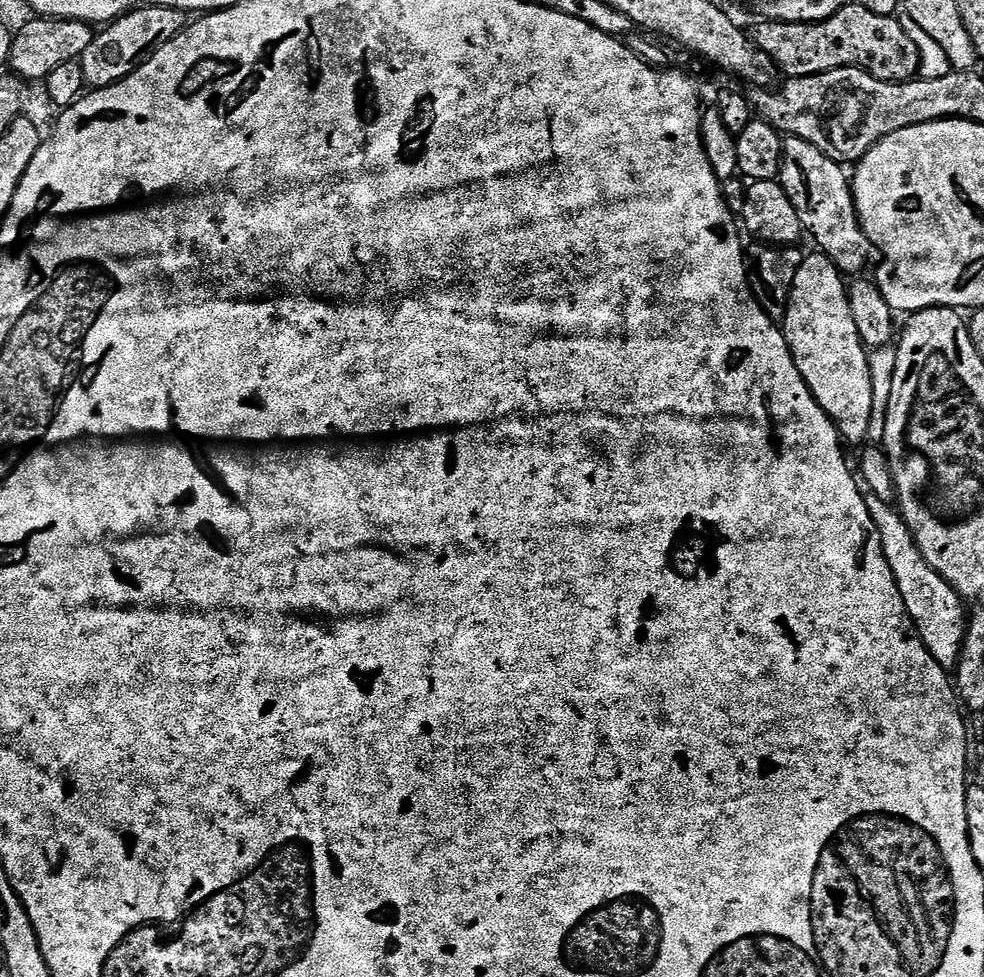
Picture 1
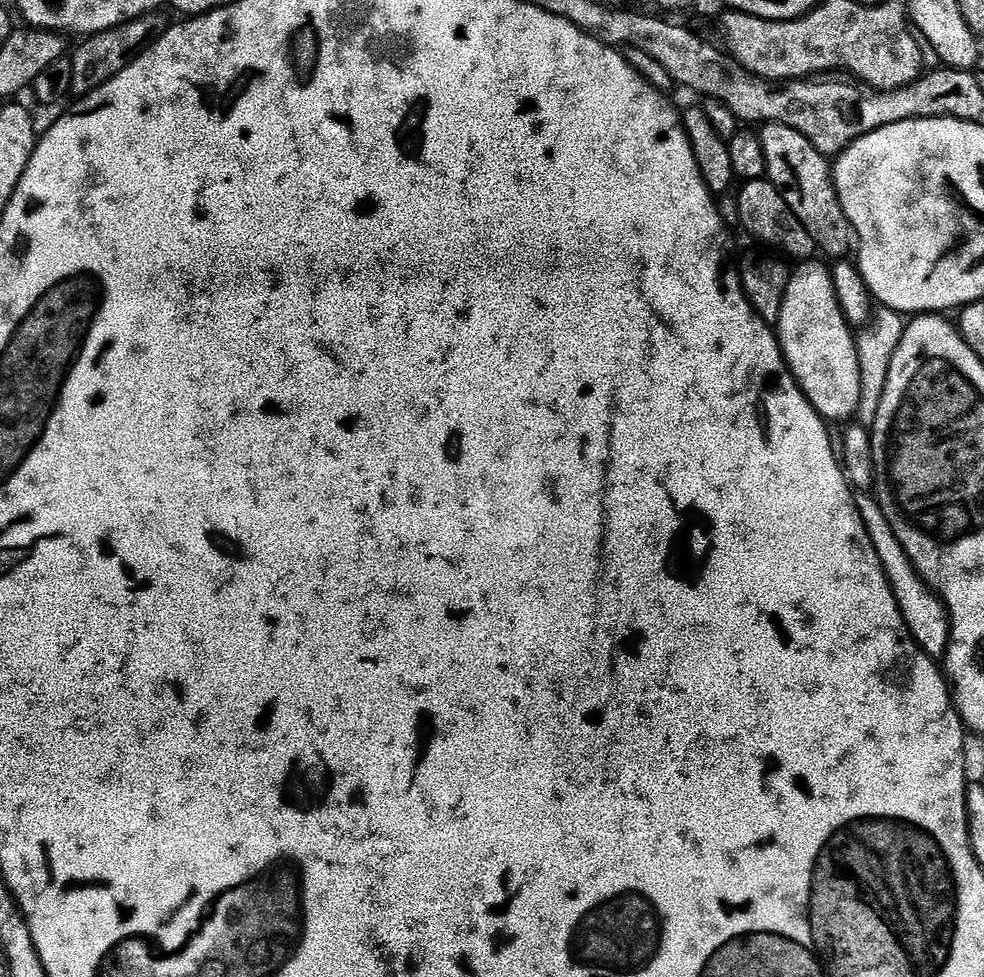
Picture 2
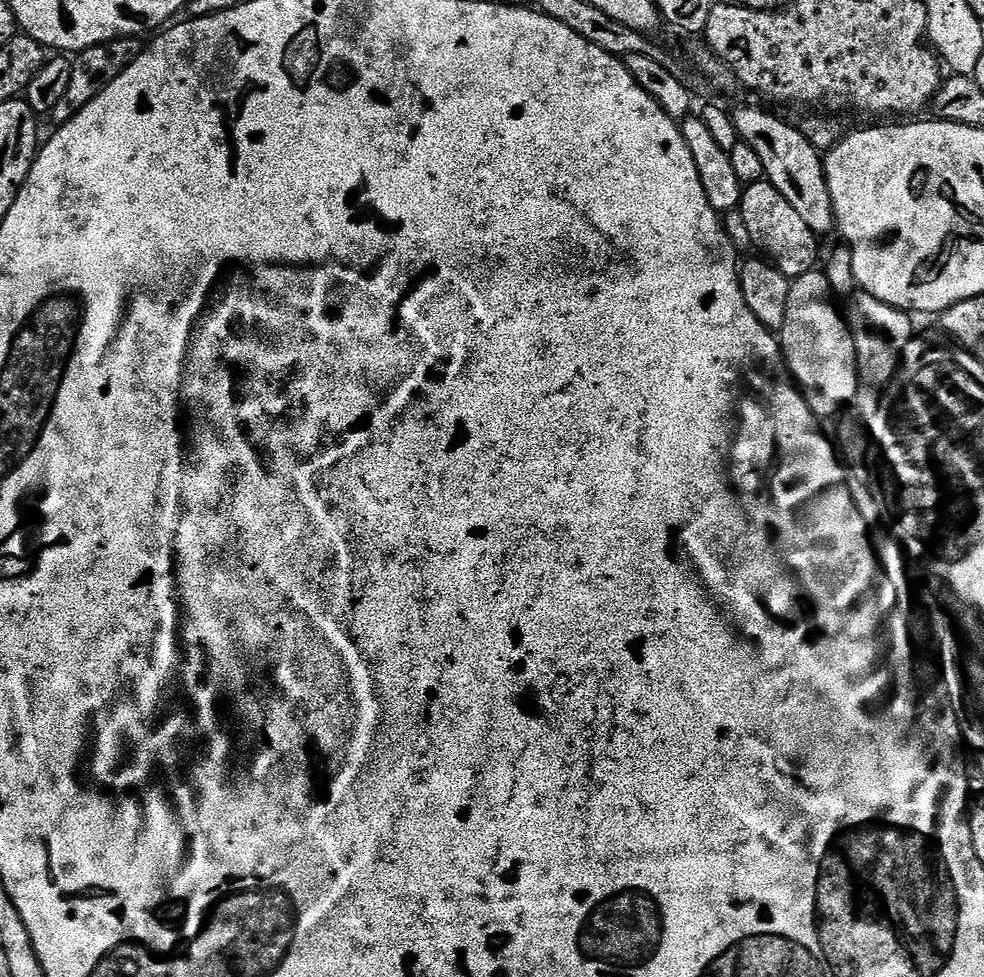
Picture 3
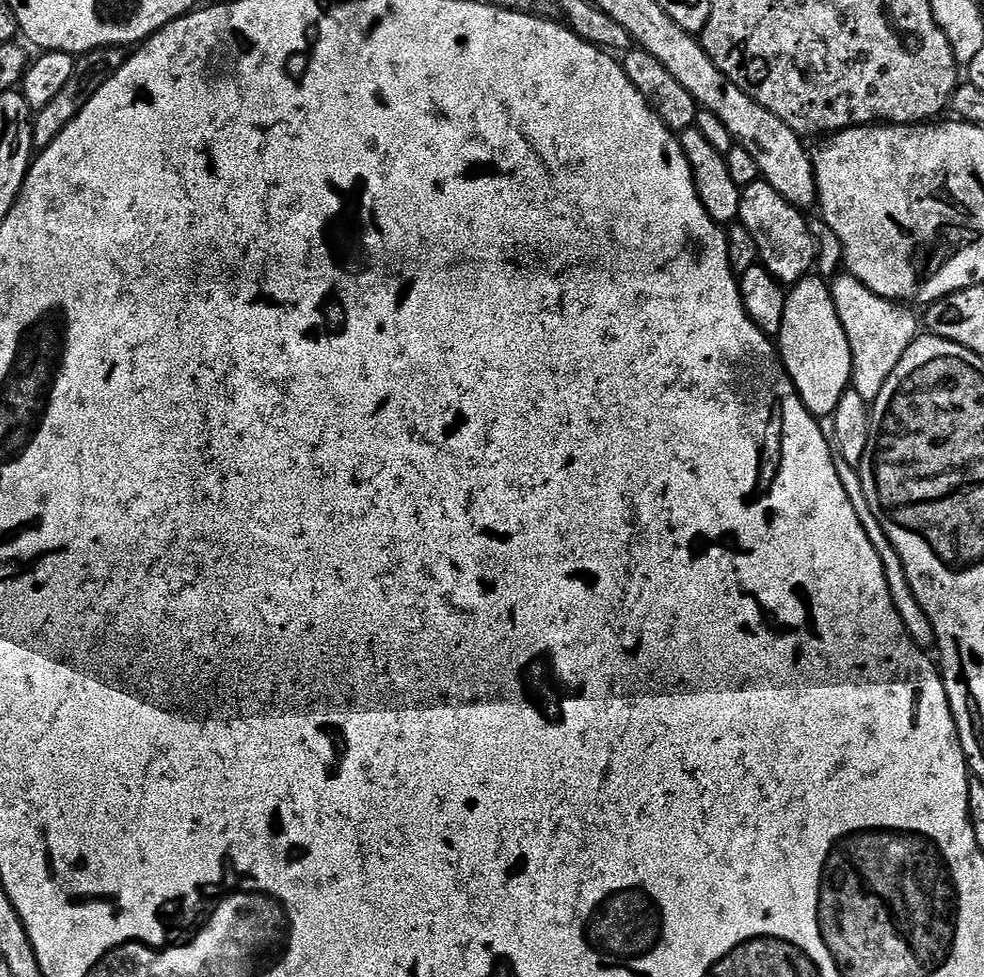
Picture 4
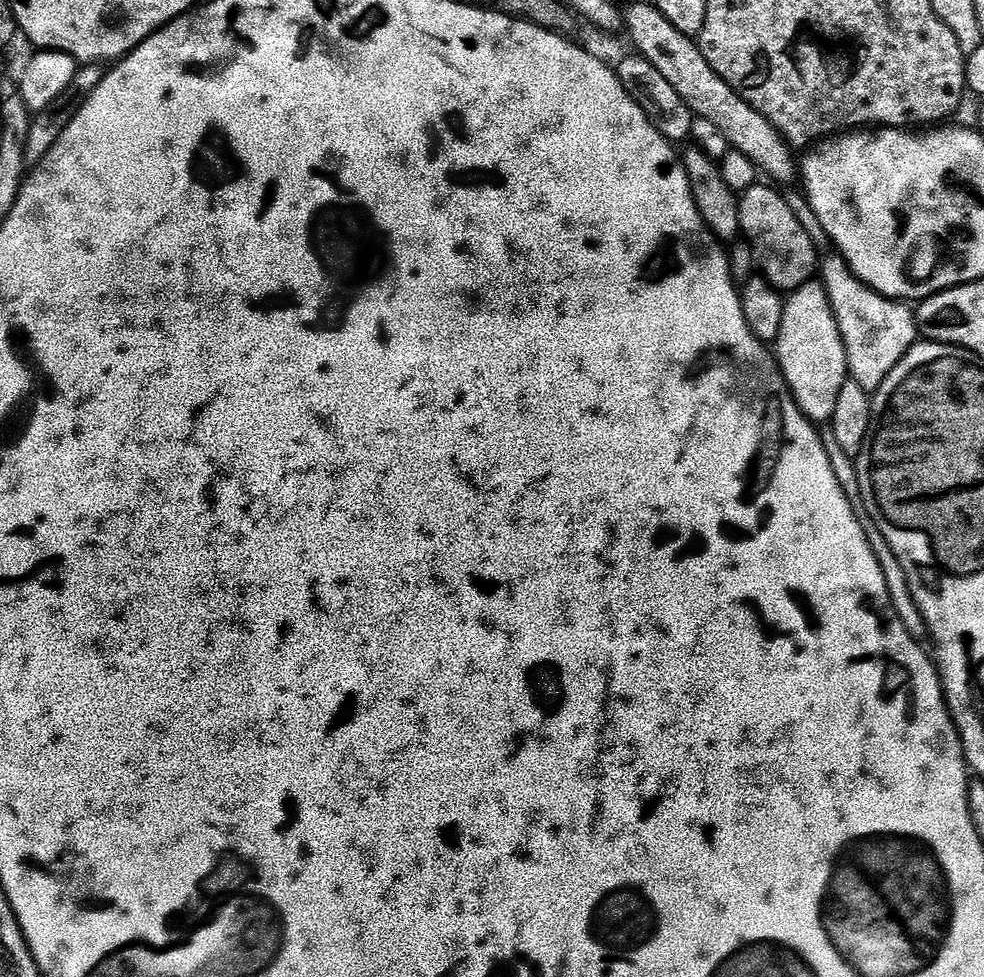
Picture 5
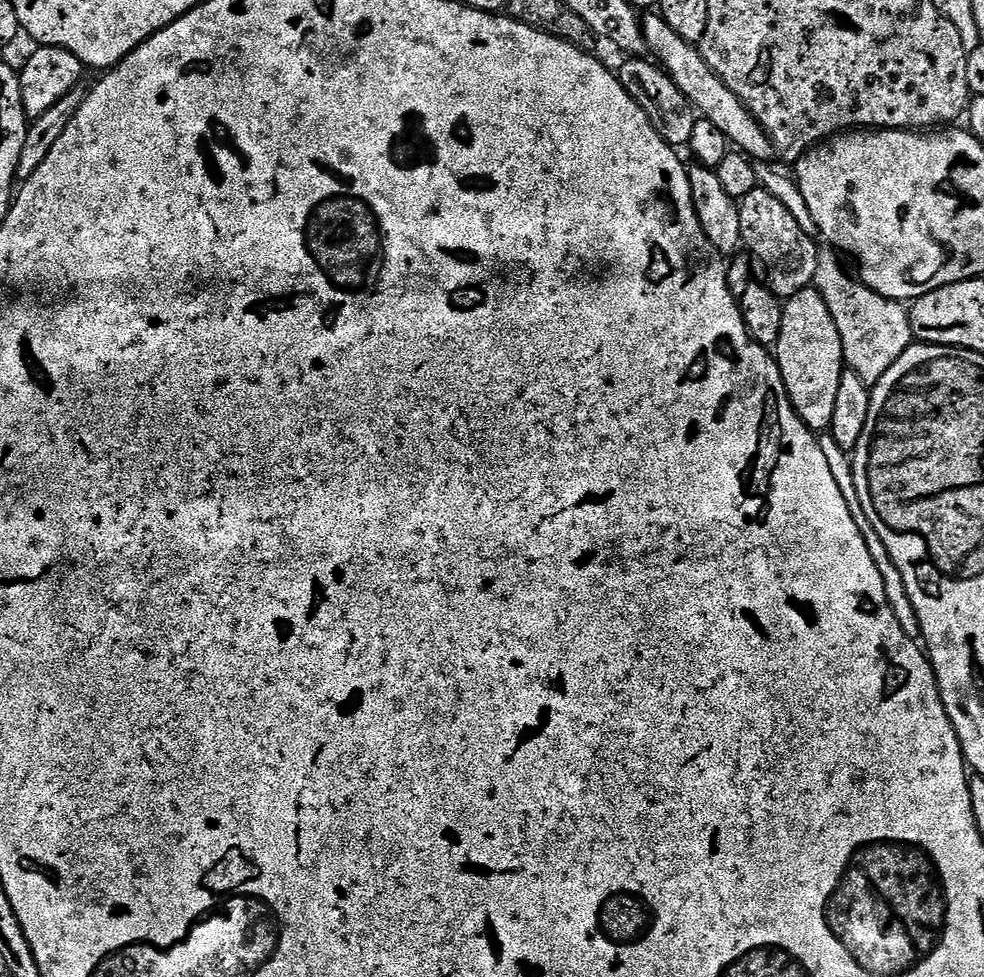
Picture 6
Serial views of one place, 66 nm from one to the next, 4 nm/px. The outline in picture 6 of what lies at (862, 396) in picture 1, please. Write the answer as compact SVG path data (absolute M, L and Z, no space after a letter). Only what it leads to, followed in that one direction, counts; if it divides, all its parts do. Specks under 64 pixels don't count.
M815 286L787 297L783 301L783 306L782 334L774 346L776 364L782 370L782 378L788 391L788 397L792 399L796 413L804 419L804 425L817 434L827 433L832 427L834 410L838 402L838 386L842 382L842 374L846 370L843 342L838 326L831 316L827 302L823 300L822 294Z

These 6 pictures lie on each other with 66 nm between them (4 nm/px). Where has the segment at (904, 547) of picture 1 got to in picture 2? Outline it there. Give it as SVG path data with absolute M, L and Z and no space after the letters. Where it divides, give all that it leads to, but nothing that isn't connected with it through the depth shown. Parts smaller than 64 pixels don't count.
M860 494L856 496L856 505L864 519L866 530L870 534L870 542L874 542L874 550L882 562L884 572L888 575L888 581L900 612L904 616L916 644L926 655L933 658L943 658L948 652L948 646L952 643L952 627L948 621L948 609L940 601L939 596L925 584L923 578L916 572L916 568L908 560L904 547L898 542L894 530L888 524L886 514L882 514L880 503L871 495Z

